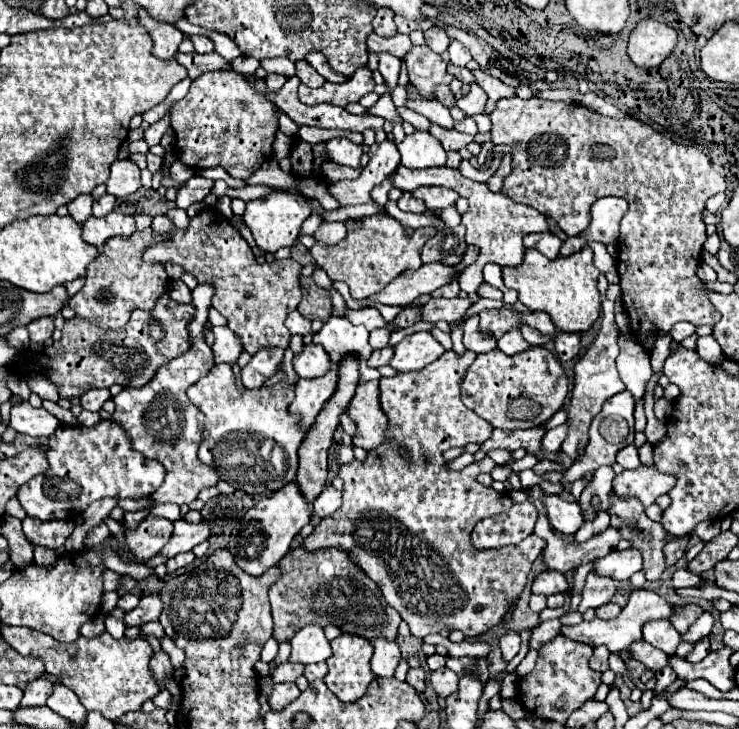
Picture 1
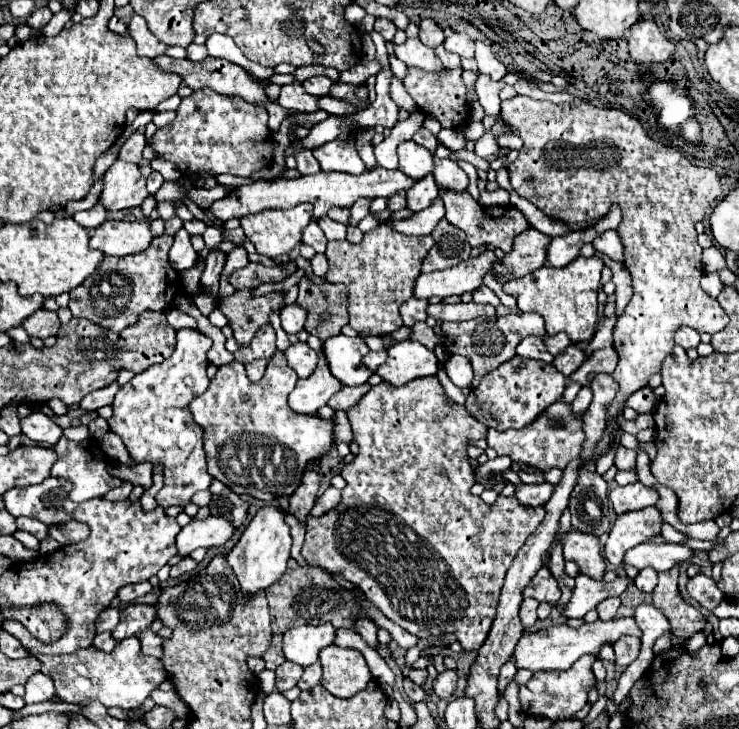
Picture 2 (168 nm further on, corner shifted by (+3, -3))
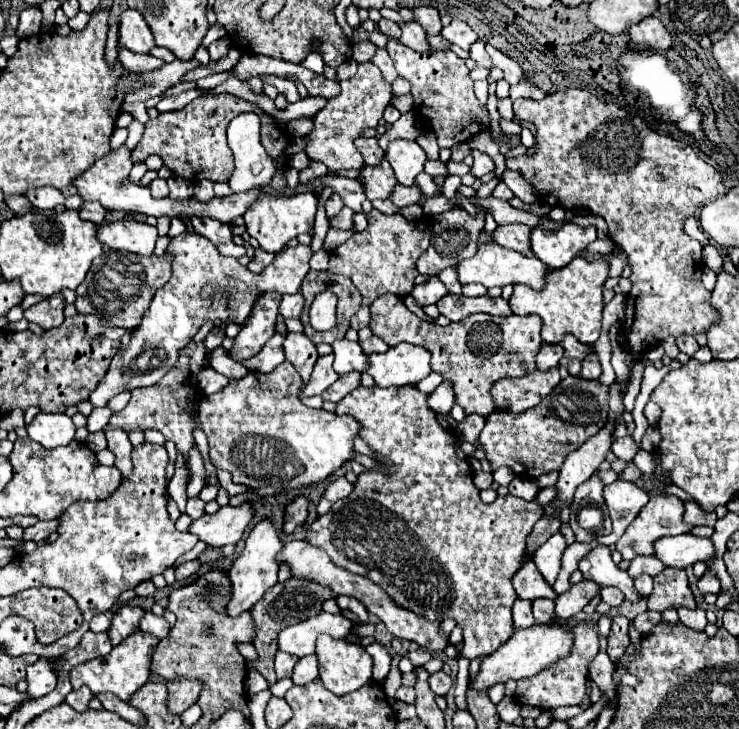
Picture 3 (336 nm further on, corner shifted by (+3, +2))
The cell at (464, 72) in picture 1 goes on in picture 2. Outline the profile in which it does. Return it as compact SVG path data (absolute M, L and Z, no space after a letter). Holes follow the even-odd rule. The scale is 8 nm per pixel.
M438 46L438 48L436 48L436 56L442 60L442 64L444 64L446 68L456 68L456 66L460 66L460 58L458 58L456 54L444 50L444 46Z

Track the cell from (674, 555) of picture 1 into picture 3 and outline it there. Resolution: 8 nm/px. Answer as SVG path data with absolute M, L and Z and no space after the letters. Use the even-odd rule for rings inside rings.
M664 569L658 577L654 577L654 591L648 597L650 611L666 611L666 609L696 609L694 595L688 587L686 571Z

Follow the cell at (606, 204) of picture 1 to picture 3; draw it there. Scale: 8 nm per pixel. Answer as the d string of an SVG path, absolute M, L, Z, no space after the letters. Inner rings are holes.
M566 223L562 229L544 231L532 229L532 251L534 255L552 269L568 265L588 243L596 239L596 227L578 227Z

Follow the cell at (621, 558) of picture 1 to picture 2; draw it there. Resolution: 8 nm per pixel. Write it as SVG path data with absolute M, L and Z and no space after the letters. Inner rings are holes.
M646 542L646 544L638 544L636 548L628 550L624 564L632 564L638 570L652 566L656 572L662 572L662 570L674 568L676 564L690 562L692 556L694 556L694 550L690 546L684 546L684 544Z

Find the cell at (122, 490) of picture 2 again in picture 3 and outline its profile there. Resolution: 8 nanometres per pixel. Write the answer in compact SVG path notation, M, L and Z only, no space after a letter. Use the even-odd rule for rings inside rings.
M106 427L106 439L108 439L108 449L116 455L116 467L122 473L122 481L128 479L128 475L132 473L132 461L130 461L130 451L132 451L132 443L128 441L128 435L124 431L118 429L110 429Z

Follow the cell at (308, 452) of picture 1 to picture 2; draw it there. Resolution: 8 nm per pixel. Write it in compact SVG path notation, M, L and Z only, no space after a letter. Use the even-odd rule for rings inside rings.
M308 470L302 478L300 488L290 496L290 514L296 516L298 522L304 522L316 502L316 492L320 486L318 470Z

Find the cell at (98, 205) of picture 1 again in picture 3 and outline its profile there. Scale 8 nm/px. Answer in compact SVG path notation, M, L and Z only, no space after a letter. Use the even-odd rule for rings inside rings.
M84 203L80 209L80 217L86 221L92 221L96 225L102 225L104 215L106 215L106 209L100 203Z

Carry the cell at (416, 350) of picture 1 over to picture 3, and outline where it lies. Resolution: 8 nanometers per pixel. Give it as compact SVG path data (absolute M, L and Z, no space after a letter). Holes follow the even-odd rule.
M398 343L386 353L370 355L368 373L380 387L418 383L432 373L430 351L412 343Z

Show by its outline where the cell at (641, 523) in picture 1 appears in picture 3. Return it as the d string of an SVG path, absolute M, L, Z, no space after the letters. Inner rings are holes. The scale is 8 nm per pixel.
M642 573L642 575L634 581L634 585L636 585L636 589L638 589L638 593L640 593L642 597L648 597L650 591L652 591L652 577L646 575L646 573Z

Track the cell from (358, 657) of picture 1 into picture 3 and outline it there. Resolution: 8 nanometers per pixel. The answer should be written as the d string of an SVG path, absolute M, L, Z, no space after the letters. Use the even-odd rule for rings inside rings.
M322 635L316 647L320 679L334 695L348 695L372 679L372 657L350 639L328 639Z

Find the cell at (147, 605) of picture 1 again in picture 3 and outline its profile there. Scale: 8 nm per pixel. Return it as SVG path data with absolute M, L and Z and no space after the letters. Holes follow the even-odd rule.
M122 605L112 619L112 627L108 631L112 645L122 643L128 635L132 635L138 629L140 619L144 617L144 611L140 607L130 607L130 605Z

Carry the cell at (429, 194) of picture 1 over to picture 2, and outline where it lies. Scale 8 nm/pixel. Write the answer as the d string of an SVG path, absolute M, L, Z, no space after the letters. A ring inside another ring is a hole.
M426 176L424 180L416 182L410 190L406 190L406 208L412 212L420 212L432 204L432 200L438 196L438 188L434 182L434 176Z

